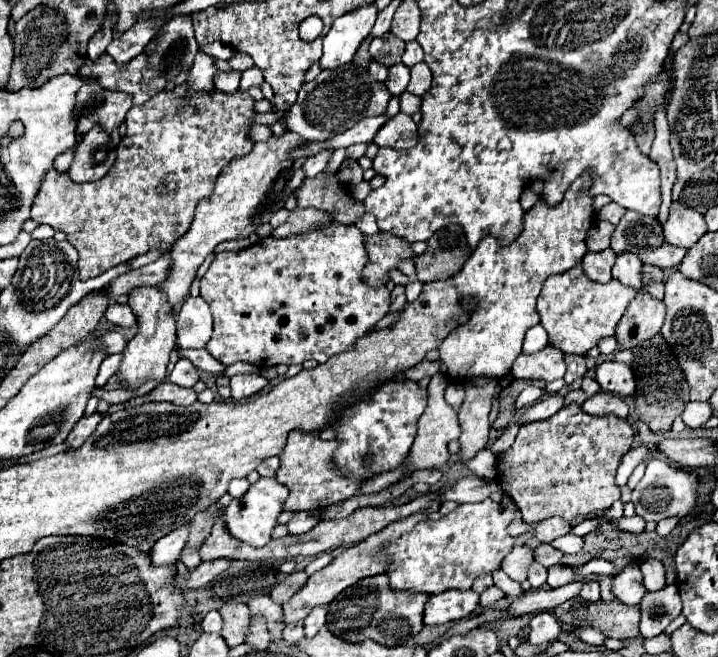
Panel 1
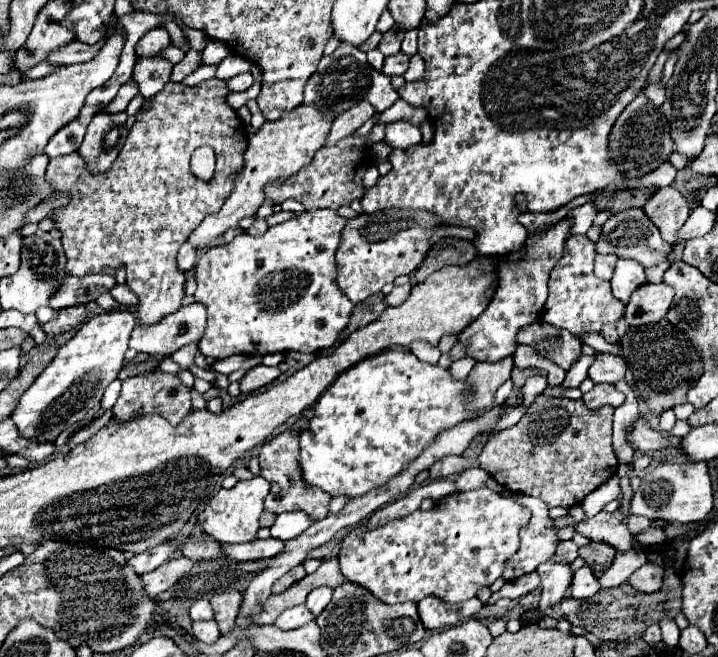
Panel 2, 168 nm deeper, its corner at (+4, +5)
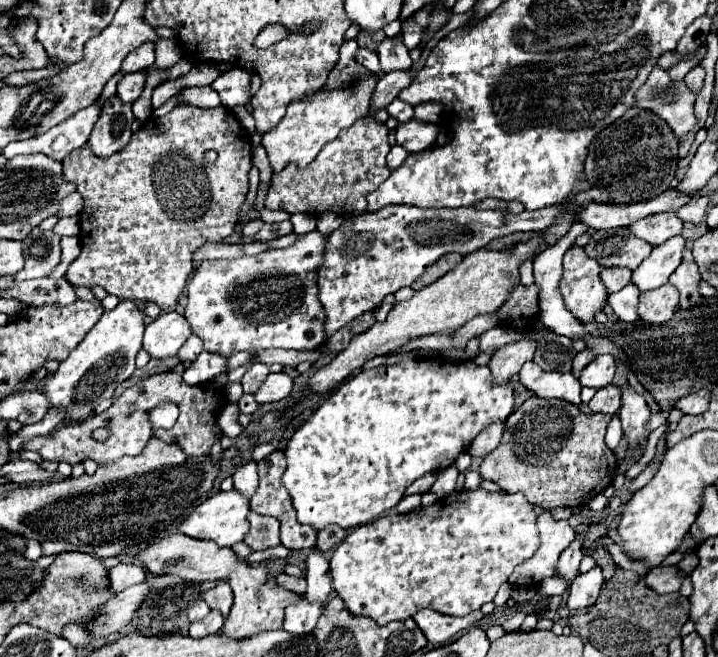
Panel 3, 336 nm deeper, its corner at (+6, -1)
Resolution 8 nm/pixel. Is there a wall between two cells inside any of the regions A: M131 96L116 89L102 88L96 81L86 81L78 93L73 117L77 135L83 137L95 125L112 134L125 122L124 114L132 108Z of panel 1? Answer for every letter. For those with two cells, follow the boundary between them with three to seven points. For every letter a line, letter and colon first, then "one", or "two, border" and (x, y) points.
A: one

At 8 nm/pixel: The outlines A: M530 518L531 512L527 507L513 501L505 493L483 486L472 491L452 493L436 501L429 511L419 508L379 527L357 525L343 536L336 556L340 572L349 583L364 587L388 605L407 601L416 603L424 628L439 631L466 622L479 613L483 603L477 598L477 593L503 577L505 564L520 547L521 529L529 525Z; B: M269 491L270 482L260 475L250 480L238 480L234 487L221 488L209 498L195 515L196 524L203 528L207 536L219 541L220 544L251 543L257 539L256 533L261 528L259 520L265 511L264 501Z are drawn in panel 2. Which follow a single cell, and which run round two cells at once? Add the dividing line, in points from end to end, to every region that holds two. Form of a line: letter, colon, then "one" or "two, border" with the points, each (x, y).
A: two, border (476, 597), (473, 596), (468, 600), (451, 603), (431, 595), (425, 596), (416, 603)
B: one

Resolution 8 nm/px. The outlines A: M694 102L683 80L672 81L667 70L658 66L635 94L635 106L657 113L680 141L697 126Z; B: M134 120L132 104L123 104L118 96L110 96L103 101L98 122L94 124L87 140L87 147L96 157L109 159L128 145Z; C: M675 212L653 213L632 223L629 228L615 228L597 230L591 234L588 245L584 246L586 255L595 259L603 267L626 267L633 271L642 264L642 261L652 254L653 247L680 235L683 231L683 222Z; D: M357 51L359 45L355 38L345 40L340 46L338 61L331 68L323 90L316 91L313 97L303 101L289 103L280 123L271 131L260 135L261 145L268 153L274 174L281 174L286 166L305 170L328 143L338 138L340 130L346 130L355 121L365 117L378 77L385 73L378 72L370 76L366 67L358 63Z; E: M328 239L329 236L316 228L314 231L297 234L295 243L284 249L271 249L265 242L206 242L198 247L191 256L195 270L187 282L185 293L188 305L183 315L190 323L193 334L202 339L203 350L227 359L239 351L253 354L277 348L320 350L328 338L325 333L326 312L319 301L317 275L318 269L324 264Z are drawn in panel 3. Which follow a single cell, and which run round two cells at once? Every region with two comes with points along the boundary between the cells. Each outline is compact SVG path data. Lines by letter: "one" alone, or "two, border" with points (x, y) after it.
A: one
B: one
C: two, border (628, 228), (641, 238), (653, 246)
D: two, border (370, 76), (360, 80), (351, 89), (323, 90)
E: two, border (269, 249), (230, 259), (209, 259), (203, 261), (195, 268)

